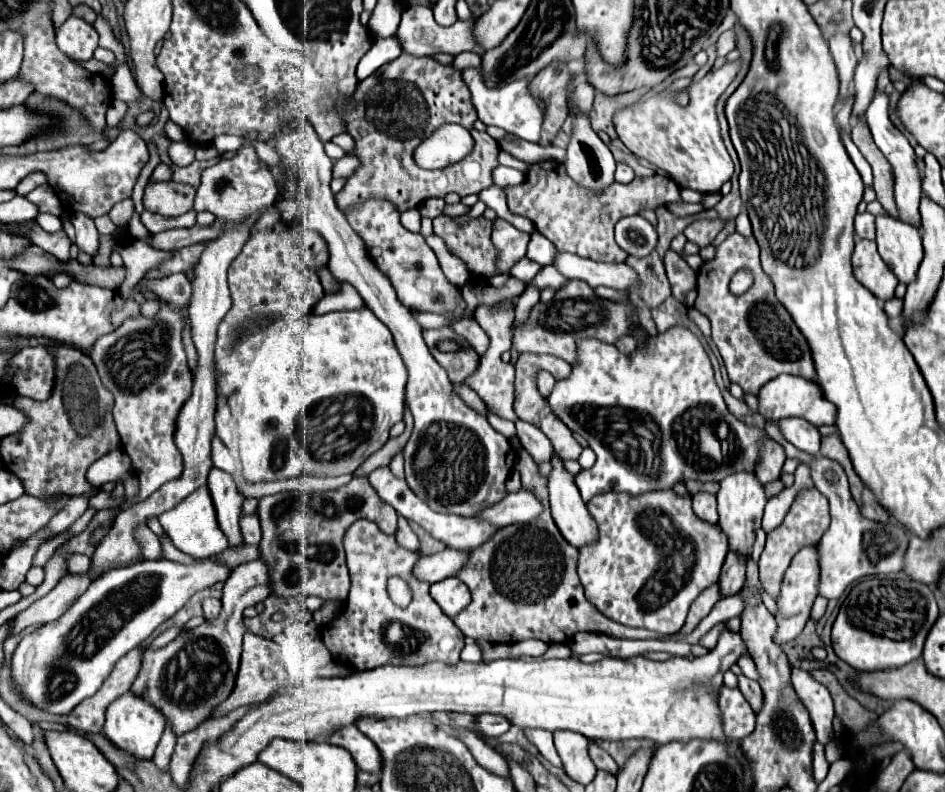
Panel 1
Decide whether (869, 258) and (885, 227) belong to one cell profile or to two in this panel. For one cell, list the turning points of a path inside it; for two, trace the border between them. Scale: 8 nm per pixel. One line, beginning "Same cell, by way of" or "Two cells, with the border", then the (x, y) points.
Two cells, with the border (875, 241), (877, 244), (878, 252), (882, 257), (882, 260), (888, 265), (888, 268), (890, 268), (890, 270), (898, 277), (899, 283)

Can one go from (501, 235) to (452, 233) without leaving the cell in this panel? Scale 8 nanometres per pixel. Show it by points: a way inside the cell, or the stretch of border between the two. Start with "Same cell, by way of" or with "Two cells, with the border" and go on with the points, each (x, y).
Two cells, with the border (493, 221), (491, 239), (493, 245), (496, 247), (497, 250), (497, 256), (495, 259), (495, 275)

